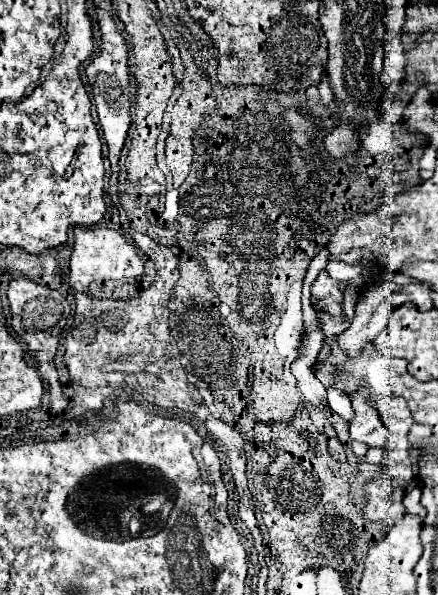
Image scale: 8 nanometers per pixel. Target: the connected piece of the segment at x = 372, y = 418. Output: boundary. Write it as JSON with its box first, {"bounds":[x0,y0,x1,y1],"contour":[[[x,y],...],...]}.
{"bounds":[350,390,388,448],"contour":[[[358,390],[350,396],[350,400],[356,410],[354,420],[350,422],[350,438],[364,442],[370,448],[386,448],[388,430],[384,428],[372,402],[366,398],[366,390]]]}

